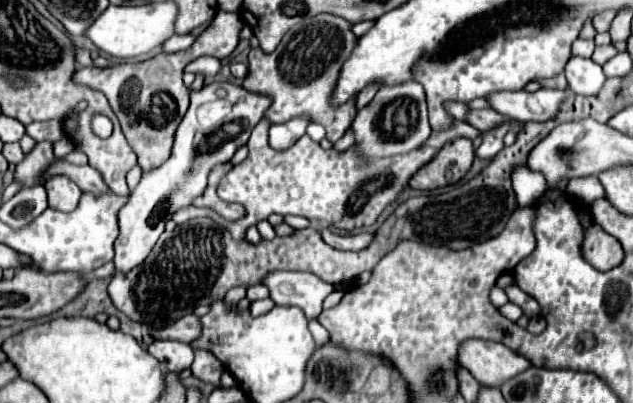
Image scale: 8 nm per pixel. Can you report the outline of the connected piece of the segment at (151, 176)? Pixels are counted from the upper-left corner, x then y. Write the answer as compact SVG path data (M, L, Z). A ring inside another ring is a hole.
M213 81L201 91L191 91L191 105L175 133L171 157L161 167L143 173L139 185L129 193L129 201L119 209L119 237L115 241L113 259L117 271L129 271L141 261L145 261L159 235L165 231L165 221L169 213L191 205L193 199L205 191L207 177L213 167L227 163L235 155L235 151L247 143L251 129L259 123L267 107L267 97L253 95L243 87L231 83ZM217 131L223 131L227 139L221 147L209 149L209 137ZM161 203L167 205L165 211L157 211Z

